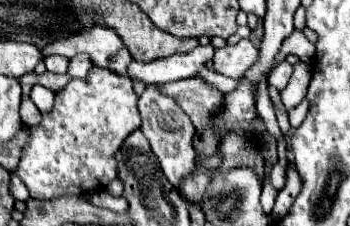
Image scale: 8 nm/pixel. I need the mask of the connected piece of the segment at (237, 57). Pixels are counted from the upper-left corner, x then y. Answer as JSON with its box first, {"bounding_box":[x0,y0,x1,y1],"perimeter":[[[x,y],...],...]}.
{"bounding_box":[213,39,259,79],"perimeter":[[[241,39],[237,45],[217,49],[213,57],[217,73],[223,73],[233,79],[241,79],[245,71],[257,61],[259,61],[259,47],[255,47],[251,39]]]}

